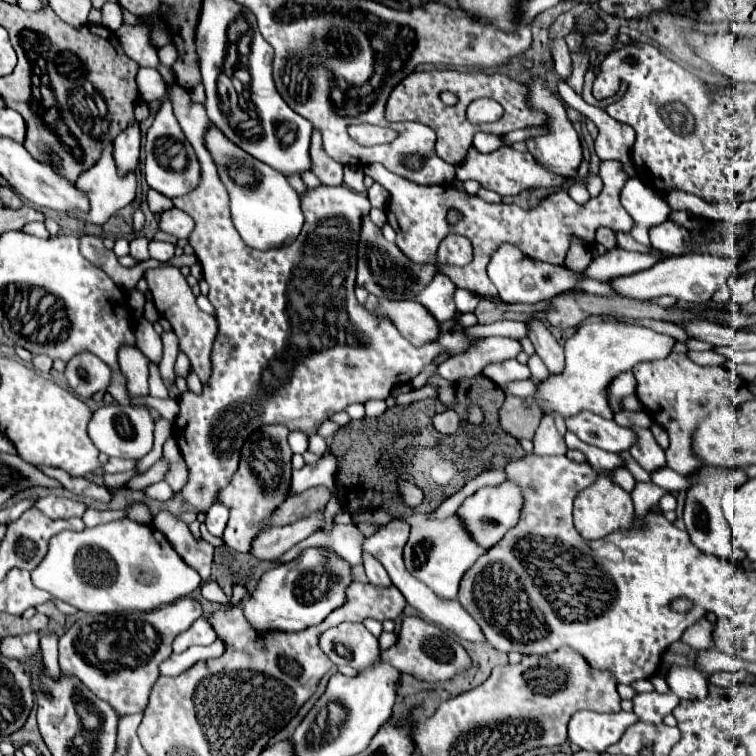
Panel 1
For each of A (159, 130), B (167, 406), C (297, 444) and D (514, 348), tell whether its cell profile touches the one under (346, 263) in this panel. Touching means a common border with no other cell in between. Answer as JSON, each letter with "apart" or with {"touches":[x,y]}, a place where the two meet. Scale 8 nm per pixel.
{"A":{"touches":[190,145]},"B":{"touches":[178,411]},"C":{"touches":[300,431]},"D":{"touches":[466,350]}}

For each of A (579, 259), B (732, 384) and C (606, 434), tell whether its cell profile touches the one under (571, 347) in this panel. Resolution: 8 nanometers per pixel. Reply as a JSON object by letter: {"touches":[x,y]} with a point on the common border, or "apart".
{"A":"apart","B":{"touches":[651,360]},"C":{"touches":[591,412]}}

